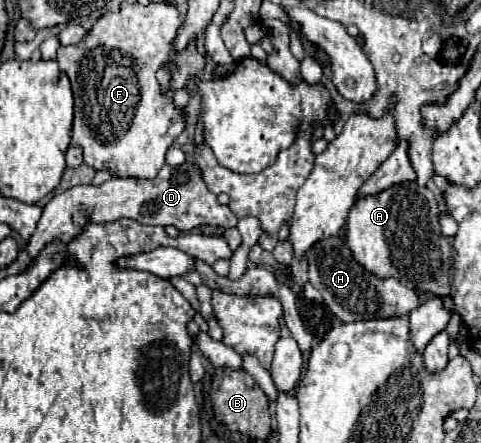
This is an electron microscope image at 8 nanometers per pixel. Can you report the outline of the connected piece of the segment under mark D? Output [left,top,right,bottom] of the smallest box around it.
[29,163,237,259]

